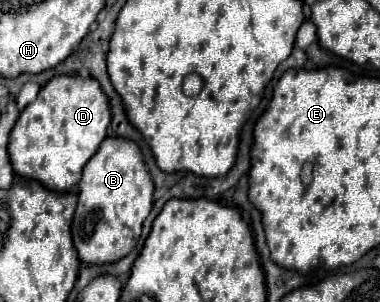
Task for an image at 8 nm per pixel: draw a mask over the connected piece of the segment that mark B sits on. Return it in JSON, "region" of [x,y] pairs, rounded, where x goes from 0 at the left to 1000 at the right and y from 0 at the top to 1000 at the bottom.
{"region":[[[279,457],[263,477],[263,497],[237,523],[237,536],[221,550],[216,596],[205,609],[211,623],[211,682],[200,689],[195,735],[189,735],[189,795],[205,828],[205,848],[216,868],[232,874],[284,874],[326,854],[358,808],[374,768],[374,735],[389,722],[405,669],[405,609],[384,563],[379,517],[368,490],[337,464],[337,457]]]}

